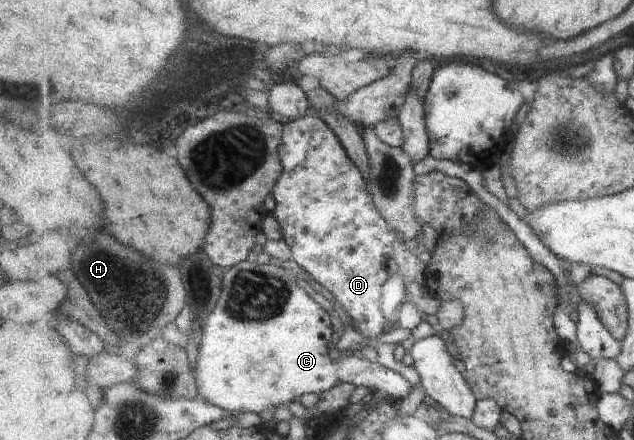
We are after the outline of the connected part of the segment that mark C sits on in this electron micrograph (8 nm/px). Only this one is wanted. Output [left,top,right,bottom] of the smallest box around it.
[193,261,412,416]

